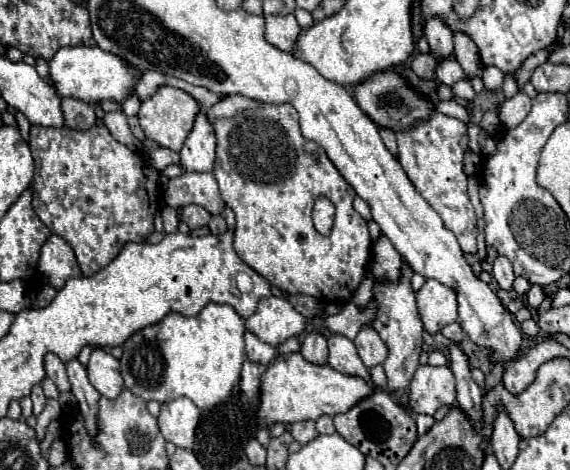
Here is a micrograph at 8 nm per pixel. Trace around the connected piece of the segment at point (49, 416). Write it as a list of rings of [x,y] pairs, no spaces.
[[[49,399],[43,413],[37,417],[37,425],[35,425],[35,435],[37,435],[37,441],[43,441],[45,437],[45,429],[47,425],[53,421],[53,419],[59,419],[61,415],[61,405],[57,399]]]

